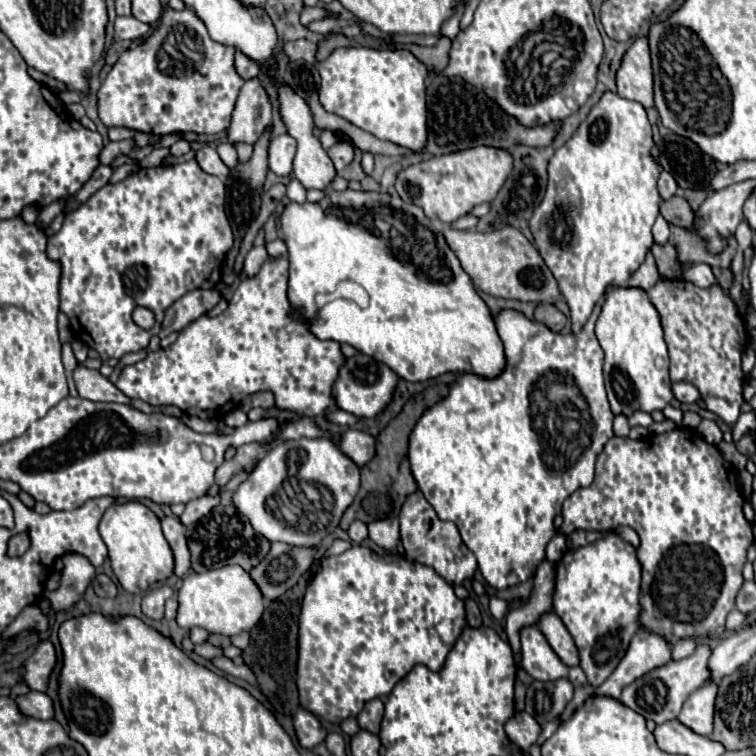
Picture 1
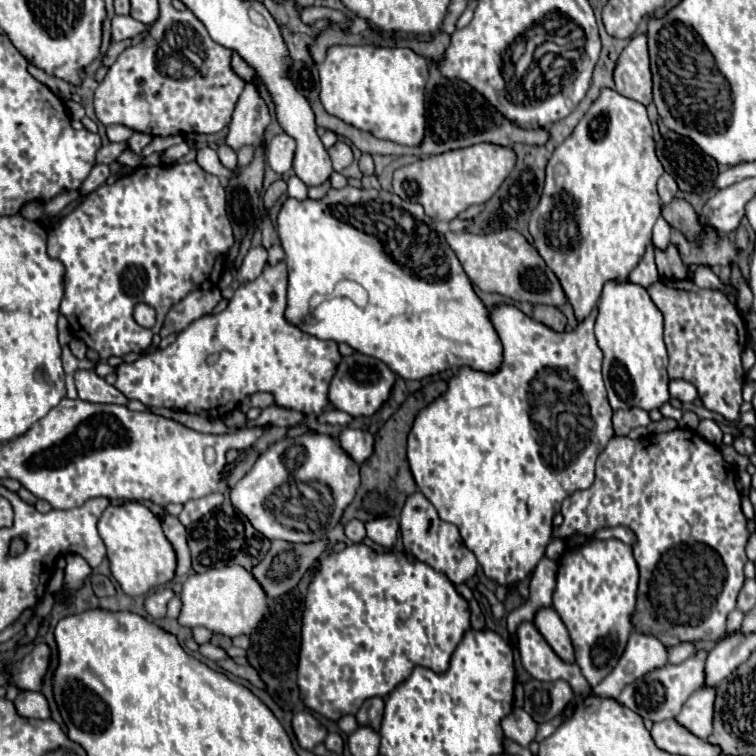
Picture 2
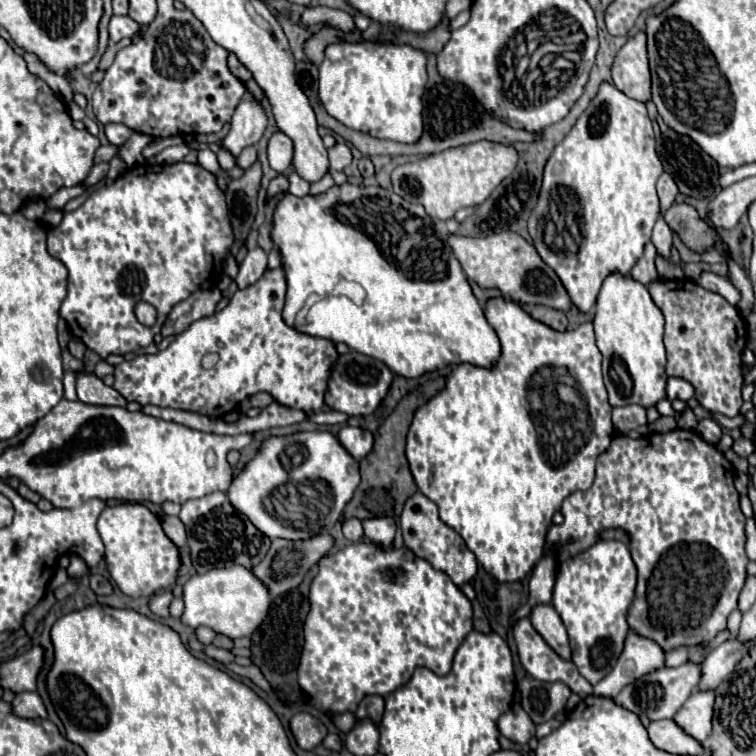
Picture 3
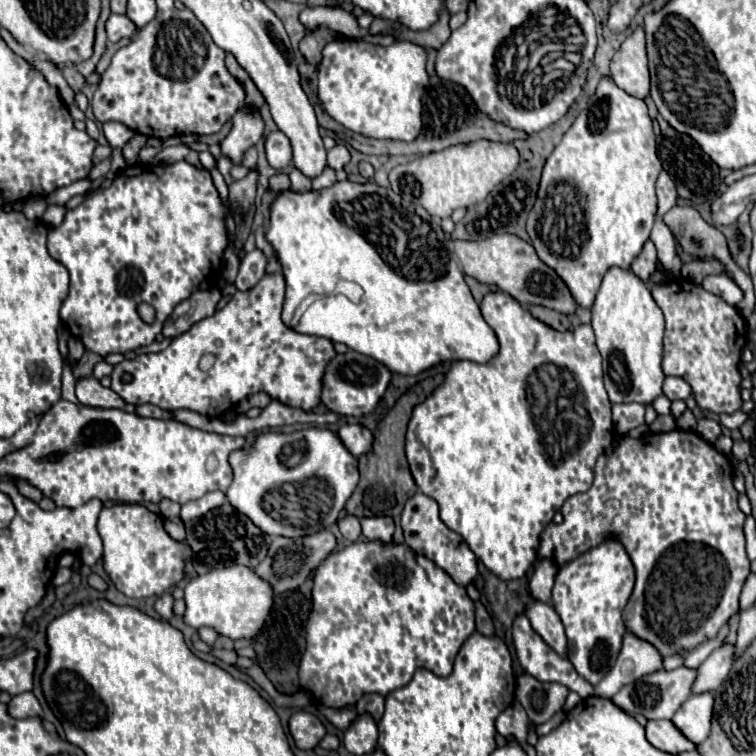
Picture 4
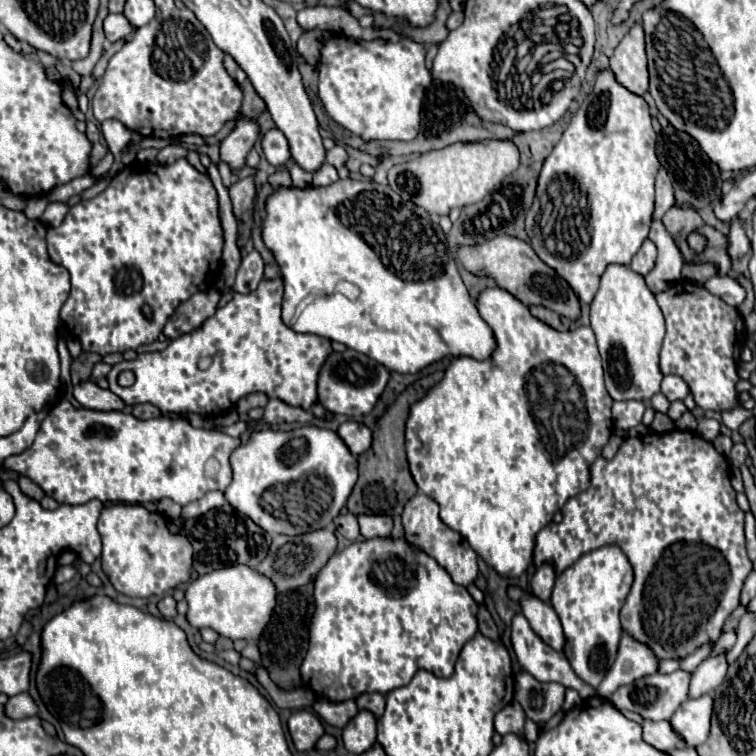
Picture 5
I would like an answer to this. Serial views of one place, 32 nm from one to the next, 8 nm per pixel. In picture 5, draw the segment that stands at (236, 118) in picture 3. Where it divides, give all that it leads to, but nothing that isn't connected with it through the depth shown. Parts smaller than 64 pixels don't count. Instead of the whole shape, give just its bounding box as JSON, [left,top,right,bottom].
[220,120,258,170]

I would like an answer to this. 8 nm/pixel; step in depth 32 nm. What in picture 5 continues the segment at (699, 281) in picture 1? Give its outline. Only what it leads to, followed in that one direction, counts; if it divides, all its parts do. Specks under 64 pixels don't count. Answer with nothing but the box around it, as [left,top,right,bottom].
[704,276,746,308]

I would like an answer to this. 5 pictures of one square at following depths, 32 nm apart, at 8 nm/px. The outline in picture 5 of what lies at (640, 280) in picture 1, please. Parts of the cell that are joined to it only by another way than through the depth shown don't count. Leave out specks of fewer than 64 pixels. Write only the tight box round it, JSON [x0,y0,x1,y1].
[630,238,656,276]

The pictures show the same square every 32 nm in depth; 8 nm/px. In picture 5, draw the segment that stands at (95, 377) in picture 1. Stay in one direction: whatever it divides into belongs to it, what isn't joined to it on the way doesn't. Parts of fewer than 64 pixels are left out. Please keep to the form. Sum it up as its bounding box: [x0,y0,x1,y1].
[72,382,124,412]

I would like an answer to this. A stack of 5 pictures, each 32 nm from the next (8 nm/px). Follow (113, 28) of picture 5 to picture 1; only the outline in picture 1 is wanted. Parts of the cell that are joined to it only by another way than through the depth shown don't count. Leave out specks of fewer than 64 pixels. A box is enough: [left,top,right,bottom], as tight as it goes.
[114,16,150,40]

